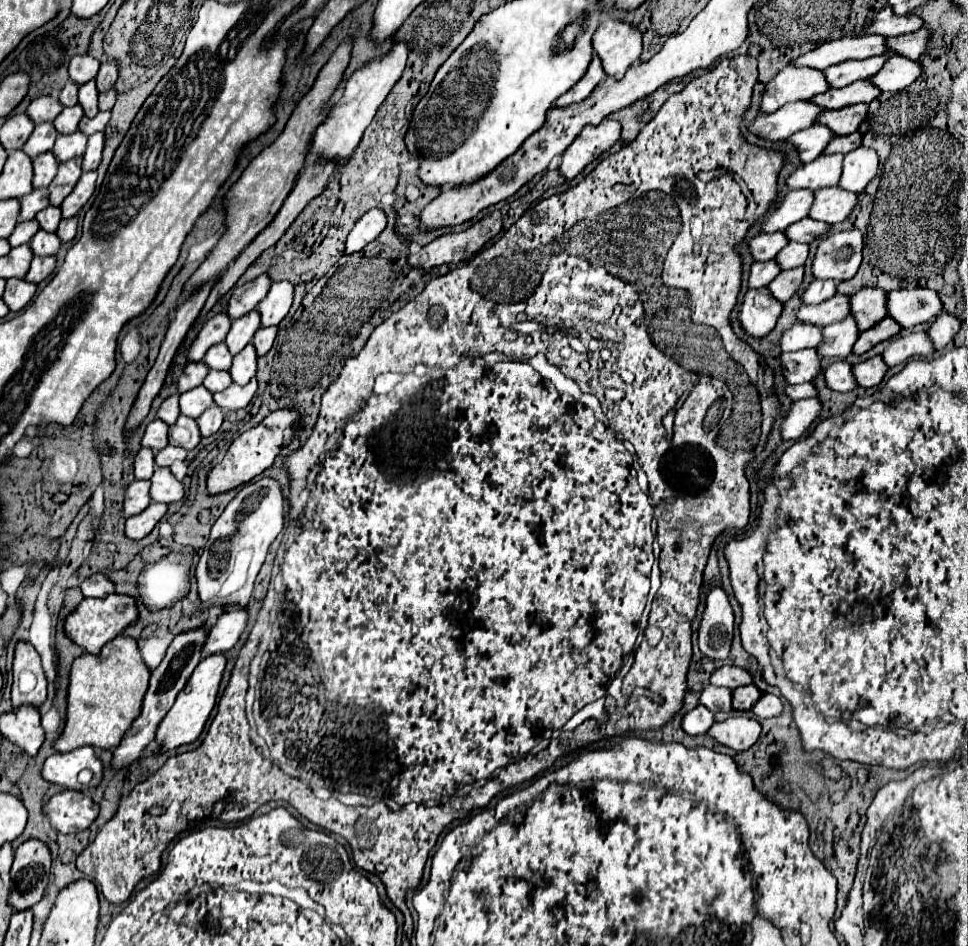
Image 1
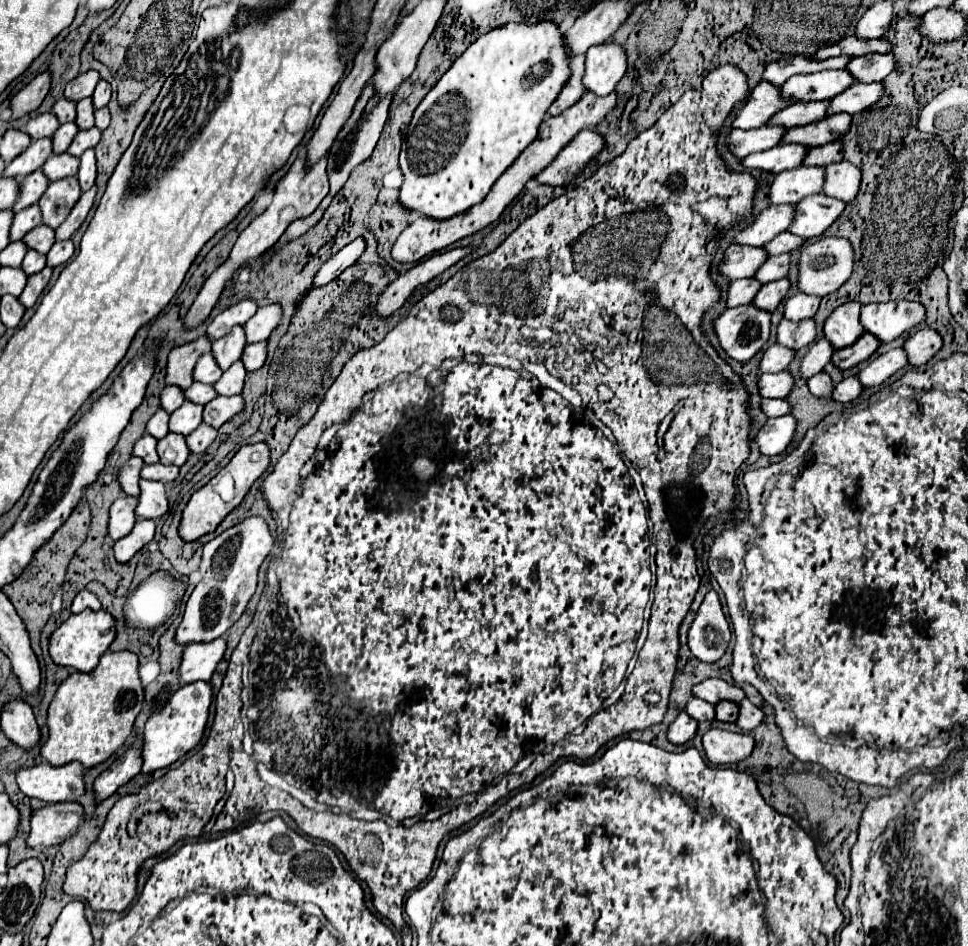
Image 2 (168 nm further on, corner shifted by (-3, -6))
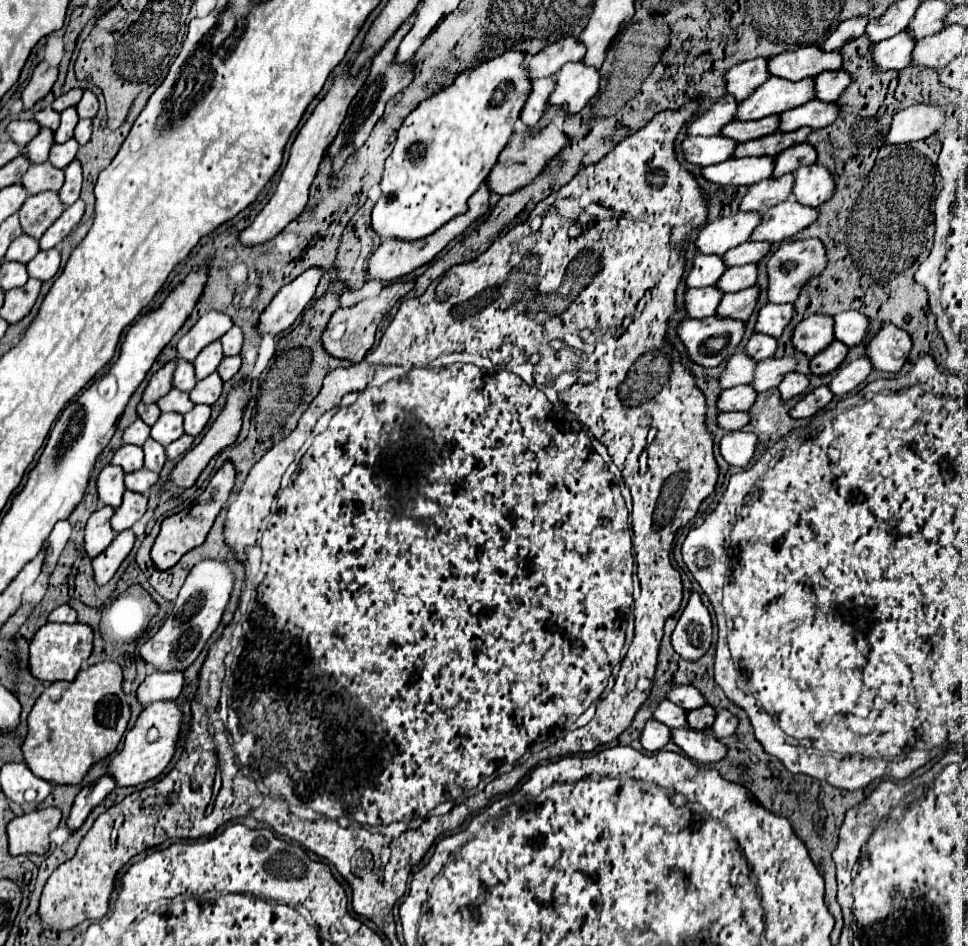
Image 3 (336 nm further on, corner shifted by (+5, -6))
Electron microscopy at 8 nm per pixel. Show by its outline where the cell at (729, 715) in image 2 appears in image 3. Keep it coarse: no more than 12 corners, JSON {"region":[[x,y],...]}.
{"region":[[709,705],[687,711],[689,729],[703,731],[713,725]]}

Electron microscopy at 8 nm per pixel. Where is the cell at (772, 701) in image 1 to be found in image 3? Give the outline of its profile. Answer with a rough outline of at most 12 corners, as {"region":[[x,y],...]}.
{"region":[[719,711],[711,727],[717,739],[733,735],[735,715]]}

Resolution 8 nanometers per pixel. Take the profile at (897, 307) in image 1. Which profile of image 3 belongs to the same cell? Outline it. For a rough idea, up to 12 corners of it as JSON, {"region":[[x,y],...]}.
{"region":[[857,311],[833,317],[833,337],[859,345],[869,319]]}

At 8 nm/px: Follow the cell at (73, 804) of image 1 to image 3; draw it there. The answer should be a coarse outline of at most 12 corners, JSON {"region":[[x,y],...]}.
{"region":[[37,809],[7,825],[9,855],[43,855],[59,809]]}

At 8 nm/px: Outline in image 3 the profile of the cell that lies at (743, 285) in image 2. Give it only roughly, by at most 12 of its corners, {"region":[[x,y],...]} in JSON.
{"region":[[713,287],[687,289],[685,313],[691,319],[713,315],[721,293]]}

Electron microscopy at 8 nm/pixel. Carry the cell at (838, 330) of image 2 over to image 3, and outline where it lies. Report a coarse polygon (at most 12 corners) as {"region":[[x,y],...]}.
{"region":[[813,315],[795,327],[791,345],[813,357],[833,339],[833,319]]}

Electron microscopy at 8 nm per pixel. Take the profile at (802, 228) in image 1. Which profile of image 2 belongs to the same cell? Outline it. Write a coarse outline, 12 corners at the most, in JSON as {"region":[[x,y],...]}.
{"region":[[785,231],[765,249],[769,255],[781,255],[799,249],[803,237]]}

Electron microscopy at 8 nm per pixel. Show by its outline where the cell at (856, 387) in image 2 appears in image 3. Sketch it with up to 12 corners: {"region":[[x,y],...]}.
{"region":[[825,385],[809,391],[791,411],[807,419],[821,411],[833,395]]}

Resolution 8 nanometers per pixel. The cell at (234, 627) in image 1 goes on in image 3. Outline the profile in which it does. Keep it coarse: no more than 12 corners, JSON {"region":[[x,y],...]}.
{"region":[[151,673],[137,689],[137,703],[173,701],[183,673]]}

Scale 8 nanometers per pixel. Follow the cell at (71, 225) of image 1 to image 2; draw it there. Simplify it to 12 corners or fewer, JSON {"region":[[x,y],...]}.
{"region":[[71,239],[57,241],[47,253],[47,265],[67,263],[75,245]]}

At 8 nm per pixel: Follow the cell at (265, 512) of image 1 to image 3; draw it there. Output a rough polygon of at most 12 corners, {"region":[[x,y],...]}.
{"region":[[201,561],[139,657],[185,671],[219,627],[233,573]]}

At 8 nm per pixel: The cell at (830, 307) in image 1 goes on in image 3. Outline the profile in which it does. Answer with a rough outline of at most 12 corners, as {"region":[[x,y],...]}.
{"region":[[755,333],[745,347],[745,355],[761,361],[773,357],[775,337]]}

